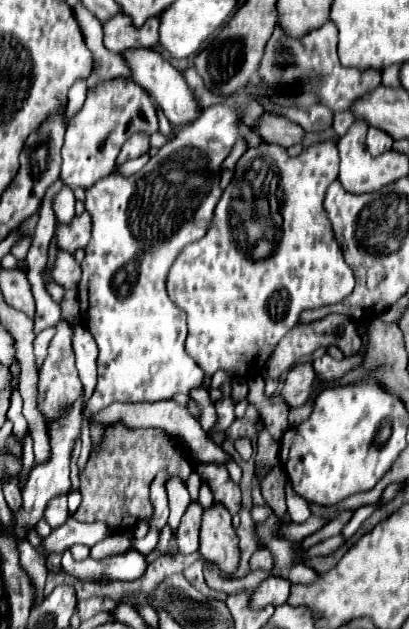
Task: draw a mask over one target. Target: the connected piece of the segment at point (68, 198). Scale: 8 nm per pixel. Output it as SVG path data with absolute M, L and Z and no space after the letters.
M65 188L61 192L57 192L55 198L53 198L53 210L55 210L57 220L67 220L69 222L69 218L73 218L73 214L75 214L75 196L73 196L73 192L65 190Z

